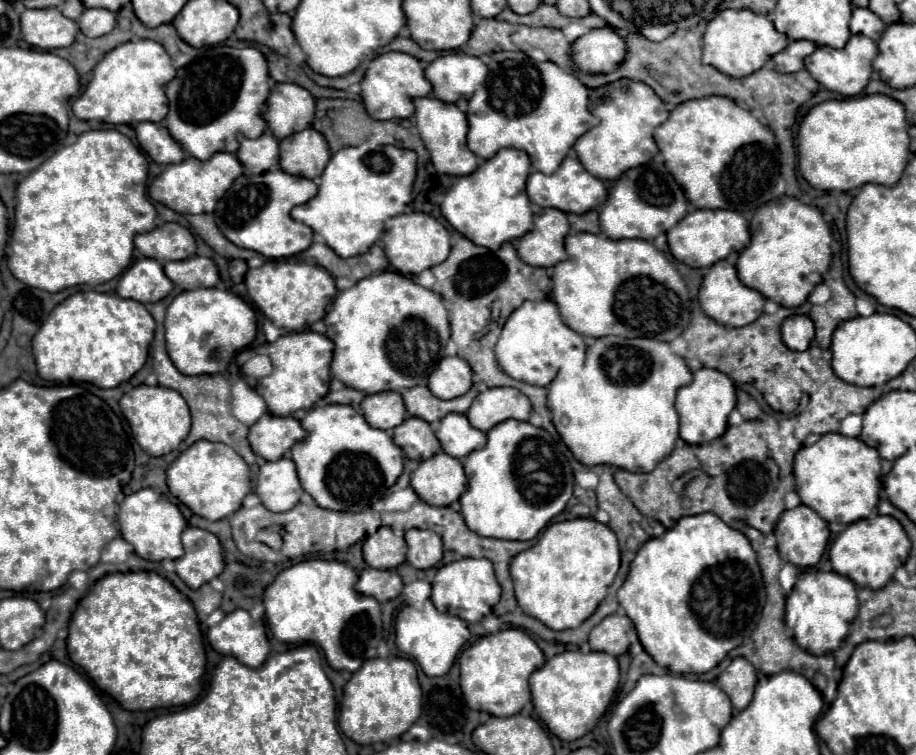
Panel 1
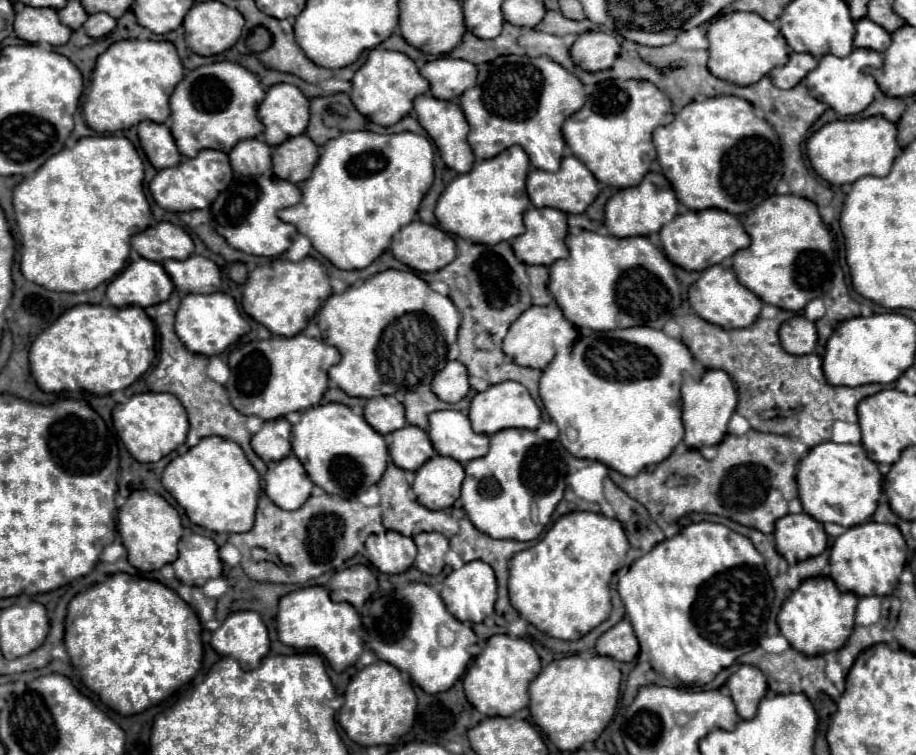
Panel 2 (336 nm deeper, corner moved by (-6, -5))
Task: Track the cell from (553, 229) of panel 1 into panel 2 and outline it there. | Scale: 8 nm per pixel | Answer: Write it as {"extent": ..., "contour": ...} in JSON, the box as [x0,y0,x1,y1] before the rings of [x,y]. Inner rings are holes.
{"extent":[514,209,568,265],"contour":[[[528,209],[524,217],[526,231],[514,239],[516,257],[528,265],[552,265],[568,257],[564,237],[568,233],[566,213],[558,209]]]}

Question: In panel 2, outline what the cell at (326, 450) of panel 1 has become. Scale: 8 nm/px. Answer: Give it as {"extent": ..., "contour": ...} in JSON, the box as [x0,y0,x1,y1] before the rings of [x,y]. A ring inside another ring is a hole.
{"extent":[292,403,388,499],"contour":[[[326,403],[304,411],[300,423],[292,427],[292,451],[302,461],[312,483],[340,499],[354,499],[360,491],[380,483],[388,467],[384,437],[358,411],[342,403]]]}

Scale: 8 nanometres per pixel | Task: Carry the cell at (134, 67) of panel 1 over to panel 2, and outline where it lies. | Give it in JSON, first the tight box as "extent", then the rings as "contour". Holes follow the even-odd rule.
{"extent":[82,39,184,133],"contour":[[[128,39],[128,41],[118,41],[112,43],[96,61],[94,73],[92,73],[92,85],[88,91],[88,97],[82,105],[84,119],[88,127],[92,127],[98,133],[114,133],[122,129],[130,129],[138,125],[140,121],[154,121],[154,123],[164,123],[170,117],[170,95],[174,93],[178,81],[184,77],[184,67],[180,63],[180,57],[174,49],[172,43],[168,41],[138,41],[138,39]]]}

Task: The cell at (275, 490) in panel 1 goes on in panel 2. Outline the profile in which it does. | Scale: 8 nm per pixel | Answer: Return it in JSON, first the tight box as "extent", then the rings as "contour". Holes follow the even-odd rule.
{"extent":[264,455,314,511],"contour":[[[294,455],[270,463],[264,481],[266,481],[266,489],[264,489],[266,495],[280,509],[286,511],[294,511],[302,507],[314,487],[314,483],[310,481],[310,477],[306,477],[306,471],[302,469],[302,463]]]}

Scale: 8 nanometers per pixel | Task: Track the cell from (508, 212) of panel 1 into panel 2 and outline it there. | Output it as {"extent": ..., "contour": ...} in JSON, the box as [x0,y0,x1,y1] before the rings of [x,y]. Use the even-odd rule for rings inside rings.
{"extent":[434,145,530,245],"contour":[[[518,145],[504,149],[498,157],[480,161],[470,173],[458,175],[440,195],[434,215],[440,227],[472,243],[496,245],[500,241],[510,241],[524,233],[522,215],[530,205],[526,193],[526,175],[530,169],[530,159]]]}

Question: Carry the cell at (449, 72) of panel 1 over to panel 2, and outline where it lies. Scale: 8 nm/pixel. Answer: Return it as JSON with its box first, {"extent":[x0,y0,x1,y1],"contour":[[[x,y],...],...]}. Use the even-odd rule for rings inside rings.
{"extent":[420,57,478,101],"contour":[[[452,57],[430,61],[424,65],[424,69],[420,69],[420,73],[424,79],[428,79],[432,95],[446,101],[456,99],[466,89],[474,87],[478,77],[476,65]]]}

